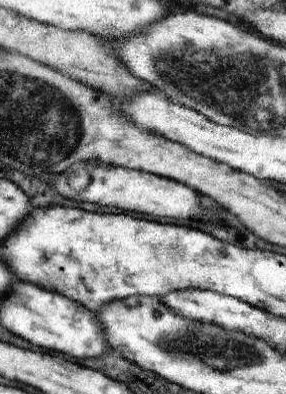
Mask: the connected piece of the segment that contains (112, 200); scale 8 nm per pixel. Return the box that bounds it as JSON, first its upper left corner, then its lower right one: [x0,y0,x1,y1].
[51,165,235,225]

